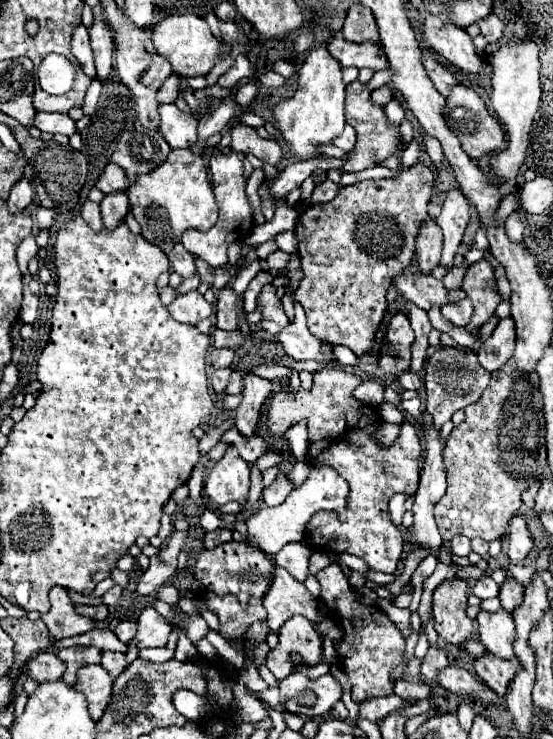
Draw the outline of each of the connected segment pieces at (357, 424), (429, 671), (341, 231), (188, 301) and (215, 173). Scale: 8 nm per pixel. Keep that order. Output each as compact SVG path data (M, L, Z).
M339 361L329 363L325 369L313 373L313 387L311 389L293 389L289 385L283 385L277 393L271 395L269 399L269 407L267 407L267 429L271 433L273 445L275 449L283 451L285 445L289 443L289 439L285 437L285 433L299 421L307 421L307 429L309 429L309 451L307 451L307 461L313 467L319 465L329 465L333 467L343 479L347 479L349 483L349 505L347 505L347 521L341 523L339 517L335 513L315 513L307 525L305 531L305 543L319 553L353 553L357 557L363 557L367 561L367 565L373 571L381 571L381 573L395 573L397 569L397 561L401 559L403 553L403 531L399 527L395 527L387 515L387 503L395 493L403 493L407 497L415 497L419 481L421 481L421 469L423 469L423 445L421 439L415 431L415 427L405 421L401 425L399 437L395 439L393 445L383 447L377 439L377 431L381 429L381 417L377 407L365 405L359 399L353 397L353 391L361 385L361 377L353 371L349 371L345 365L341 365Z
M429 647L427 655L423 657L423 667L421 667L421 673L425 677L425 683L435 691L439 689L439 673L449 665L445 653L441 649L435 649L435 647Z
M415 163L413 167L409 167L405 173L401 173L395 179L367 179L367 181L361 181L361 183L355 183L355 185L347 185L335 195L333 201L321 203L321 205L309 205L309 209L303 211L303 215L299 217L297 227L295 227L295 235L299 239L299 249L297 251L299 251L301 267L303 267L303 279L299 283L299 289L295 291L295 299L303 305L303 309L307 313L307 327L315 337L319 337L321 341L333 343L333 345L345 345L357 357L365 357L373 351L375 337L377 337L377 331L381 327L381 321L383 321L383 315L385 315L385 309L387 309L385 295L387 295L387 289L389 289L389 281L397 273L401 273L411 263L411 259L415 255L415 237L419 233L417 227L419 227L419 221L423 221L427 217L427 203L429 203L431 193L433 193L433 183L435 183L435 177L433 177L431 169L421 165L421 163Z
M189 291L185 295L179 295L171 303L169 311L177 321L197 325L201 319L211 315L211 305L203 299L203 295L199 291Z
M237 153L211 157L209 159L209 171L211 171L213 193L215 193L215 199L219 203L219 221L209 231L187 229L183 233L181 243L185 245L187 251L191 251L193 255L199 255L201 259L205 259L211 267L221 267L221 265L227 263L229 243L243 241L253 231L253 209L251 209L247 193L245 193L247 179L243 177L243 161L239 161Z

